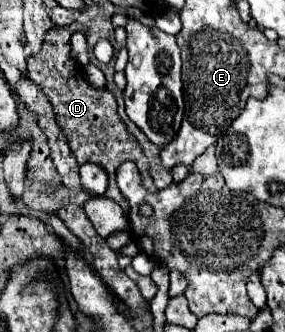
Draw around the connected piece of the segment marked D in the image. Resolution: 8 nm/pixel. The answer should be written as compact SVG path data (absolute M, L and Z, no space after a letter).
M71 22L65 26L53 26L43 40L41 52L35 56L27 56L27 74L31 78L31 82L35 82L47 96L47 100L53 106L55 112L55 120L61 128L61 132L67 138L67 144L71 148L71 152L75 154L79 164L85 162L95 162L99 166L103 166L107 170L109 176L109 188L105 192L107 198L115 200L125 212L127 212L127 200L119 194L117 190L117 182L115 182L115 170L121 162L125 160L133 160L141 174L143 180L147 180L147 190L155 192L155 184L153 178L149 174L149 160L143 154L137 138L127 130L127 126L123 124L123 120L117 114L117 102L113 98L113 94L109 90L97 90L93 88L87 80L83 70L77 66L77 62L73 64L71 56L69 56L69 36L73 32L81 32L81 34L89 34L87 32L87 24L81 22Z

